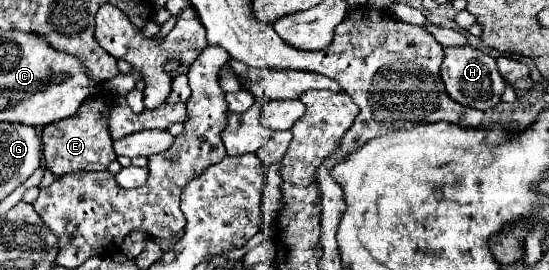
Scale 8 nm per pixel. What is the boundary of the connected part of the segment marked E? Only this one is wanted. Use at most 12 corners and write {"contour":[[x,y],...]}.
{"contour":[[86,98],[78,114],[42,130],[54,176],[96,172],[116,158],[114,100]]}

